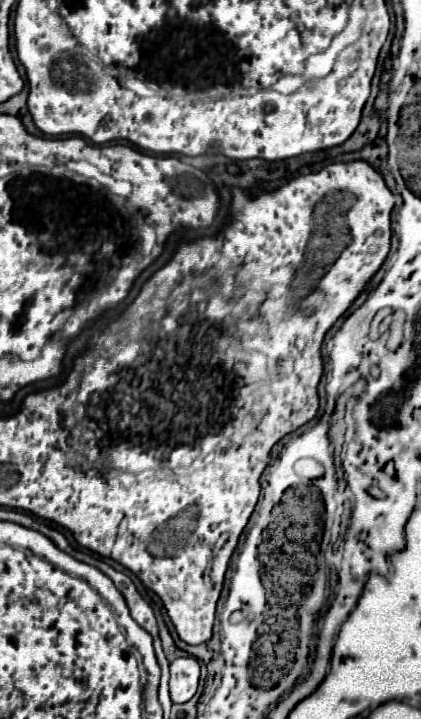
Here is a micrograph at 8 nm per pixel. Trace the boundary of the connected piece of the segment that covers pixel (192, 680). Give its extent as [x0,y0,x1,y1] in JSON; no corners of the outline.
[170,657,200,703]

